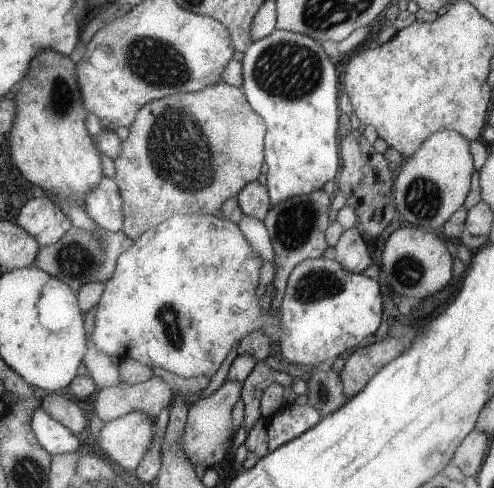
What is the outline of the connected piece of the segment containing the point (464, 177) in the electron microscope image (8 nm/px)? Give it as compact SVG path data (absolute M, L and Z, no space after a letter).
M437 130L421 144L393 180L393 202L406 222L440 231L445 222L462 208L470 192L475 168L470 140L458 131Z

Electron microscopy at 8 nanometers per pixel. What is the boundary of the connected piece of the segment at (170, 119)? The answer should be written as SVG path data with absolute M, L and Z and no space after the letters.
M220 82L217 85L212 85L206 89L199 90L195 93L178 93L170 95L168 98L149 102L140 110L140 114L129 126L130 134L124 139L123 150L121 156L115 158L114 164L116 176L113 178L120 189L120 194L123 200L124 222L122 231L124 231L133 241L141 234L146 233L150 229L154 229L164 221L168 221L170 217L176 215L213 215L216 210L220 210L222 205L229 200L230 197L237 197L238 193L245 188L249 182L256 181L260 172L262 172L262 164L264 164L264 134L268 132L268 124L264 124L262 115L253 109L249 103L249 99L245 97L245 91L242 88L230 86L225 82Z

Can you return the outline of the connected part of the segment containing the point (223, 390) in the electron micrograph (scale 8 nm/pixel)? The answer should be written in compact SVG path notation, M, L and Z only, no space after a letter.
M226 380L218 390L214 391L206 398L196 398L189 406L189 413L185 422L185 427L179 440L188 460L197 467L198 465L206 468L216 468L226 454L232 438L232 408L240 400L240 390L243 383L240 381Z

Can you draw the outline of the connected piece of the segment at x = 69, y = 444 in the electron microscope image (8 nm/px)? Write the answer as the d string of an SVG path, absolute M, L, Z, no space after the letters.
M42 407L33 412L31 422L39 442L52 456L74 452L80 446L76 435Z

